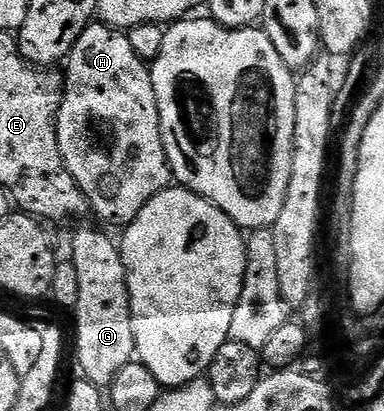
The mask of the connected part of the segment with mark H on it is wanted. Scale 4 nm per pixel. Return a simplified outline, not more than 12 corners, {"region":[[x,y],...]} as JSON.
{"region":[[91,21],[58,143],[93,217],[171,185],[150,66]]}

